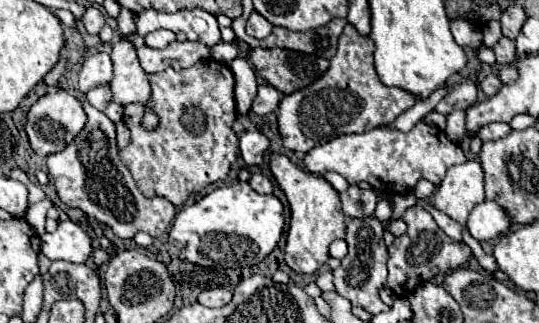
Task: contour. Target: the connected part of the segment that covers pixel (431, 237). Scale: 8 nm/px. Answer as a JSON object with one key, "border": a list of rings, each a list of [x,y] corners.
{"border":[[[421,206],[407,208],[403,220],[407,222],[407,232],[397,236],[395,242],[389,246],[389,262],[387,262],[389,268],[387,286],[399,298],[407,298],[421,282],[427,282],[439,274],[455,270],[471,258],[471,248],[463,242],[455,242],[453,238],[449,238],[435,224],[433,216],[425,208]]]}

